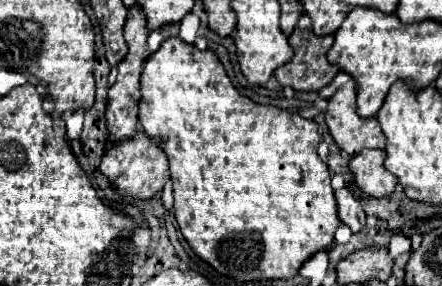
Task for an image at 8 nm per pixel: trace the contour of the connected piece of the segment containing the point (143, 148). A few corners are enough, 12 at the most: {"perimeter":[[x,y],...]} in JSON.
{"perimeter":[[145,132],[111,146],[99,170],[133,200],[169,180],[167,156]]}

